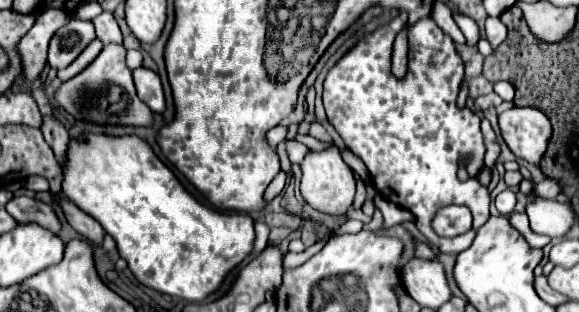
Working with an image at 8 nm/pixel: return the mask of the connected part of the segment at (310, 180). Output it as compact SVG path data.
M329 148L325 152L311 152L301 162L301 170L303 170L301 196L311 208L331 216L343 216L351 208L355 196L355 178L353 178L353 170L343 162L337 148Z

